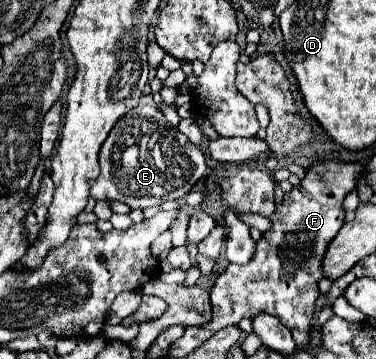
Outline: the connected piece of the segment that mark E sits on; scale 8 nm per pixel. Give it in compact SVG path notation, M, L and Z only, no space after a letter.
M138 106L124 114L104 140L100 176L90 180L90 194L96 200L120 200L130 208L148 208L164 200L184 198L204 172L204 152L168 124L156 106Z

